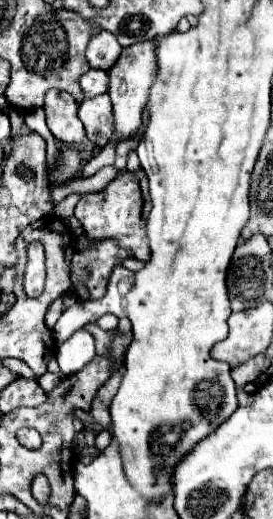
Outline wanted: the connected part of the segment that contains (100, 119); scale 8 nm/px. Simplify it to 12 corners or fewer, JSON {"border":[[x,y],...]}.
{"border":[[109,95],[85,99],[79,119],[87,139],[105,147],[111,141],[113,111]]}

